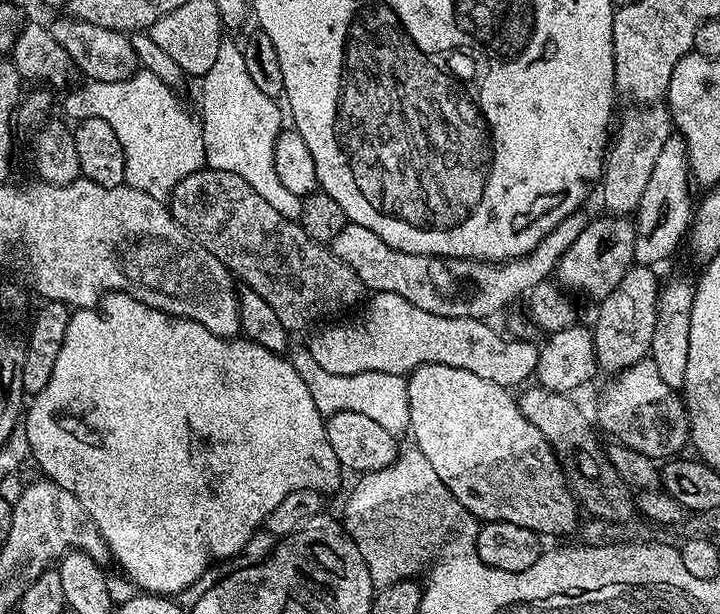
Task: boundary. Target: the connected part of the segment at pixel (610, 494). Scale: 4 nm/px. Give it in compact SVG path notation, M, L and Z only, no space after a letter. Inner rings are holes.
M539 386L531 387L525 387L523 389L525 392L519 393L518 403L522 414L530 422L534 422L534 426L542 430L546 442L550 442L552 453L560 463L572 495L576 497L581 509L587 515L588 512L592 515L589 517L600 522L613 520L614 523L620 524L631 516L635 517L637 510L633 489L629 488L628 483L621 478L618 470L614 470L605 445L603 443L600 445L600 440L596 437L597 429L589 413L587 416L572 401L571 395L551 392Z

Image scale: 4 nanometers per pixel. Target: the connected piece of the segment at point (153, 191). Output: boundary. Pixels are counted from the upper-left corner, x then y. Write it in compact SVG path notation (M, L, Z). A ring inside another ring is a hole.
M138 70L135 75L122 82L85 81L84 86L67 94L62 102L63 117L72 122L79 122L88 117L100 117L113 127L122 145L126 158L125 183L129 187L150 194L155 200L165 201L182 178L205 167L205 142L201 123L182 106L176 96L176 90L162 82L157 75L147 70Z

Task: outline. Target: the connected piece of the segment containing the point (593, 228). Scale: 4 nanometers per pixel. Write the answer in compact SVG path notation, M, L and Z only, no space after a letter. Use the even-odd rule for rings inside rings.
M601 215L601 220L589 219L584 225L582 234L578 234L574 246L562 254L554 273L555 279L565 289L573 293L581 292L584 296L593 296L596 302L604 299L622 282L622 278L633 267L636 255L636 226L628 216Z

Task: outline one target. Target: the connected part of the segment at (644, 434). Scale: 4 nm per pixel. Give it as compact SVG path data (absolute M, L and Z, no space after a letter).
M650 358L624 368L609 380L612 381L600 392L594 420L601 429L604 427L612 435L611 439L615 443L625 444L630 450L638 450L656 462L683 453L680 451L684 444L686 448L690 440L688 409L684 407L681 393L666 386L666 382L658 375L658 366L654 366Z

